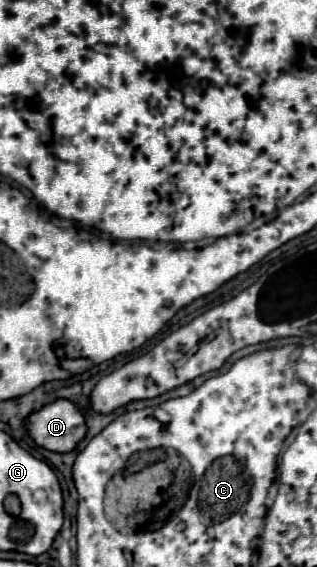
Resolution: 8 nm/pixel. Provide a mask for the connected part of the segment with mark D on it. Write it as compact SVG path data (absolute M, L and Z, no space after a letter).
M58 399L28 419L30 437L44 449L70 453L86 437L88 425L72 401Z

